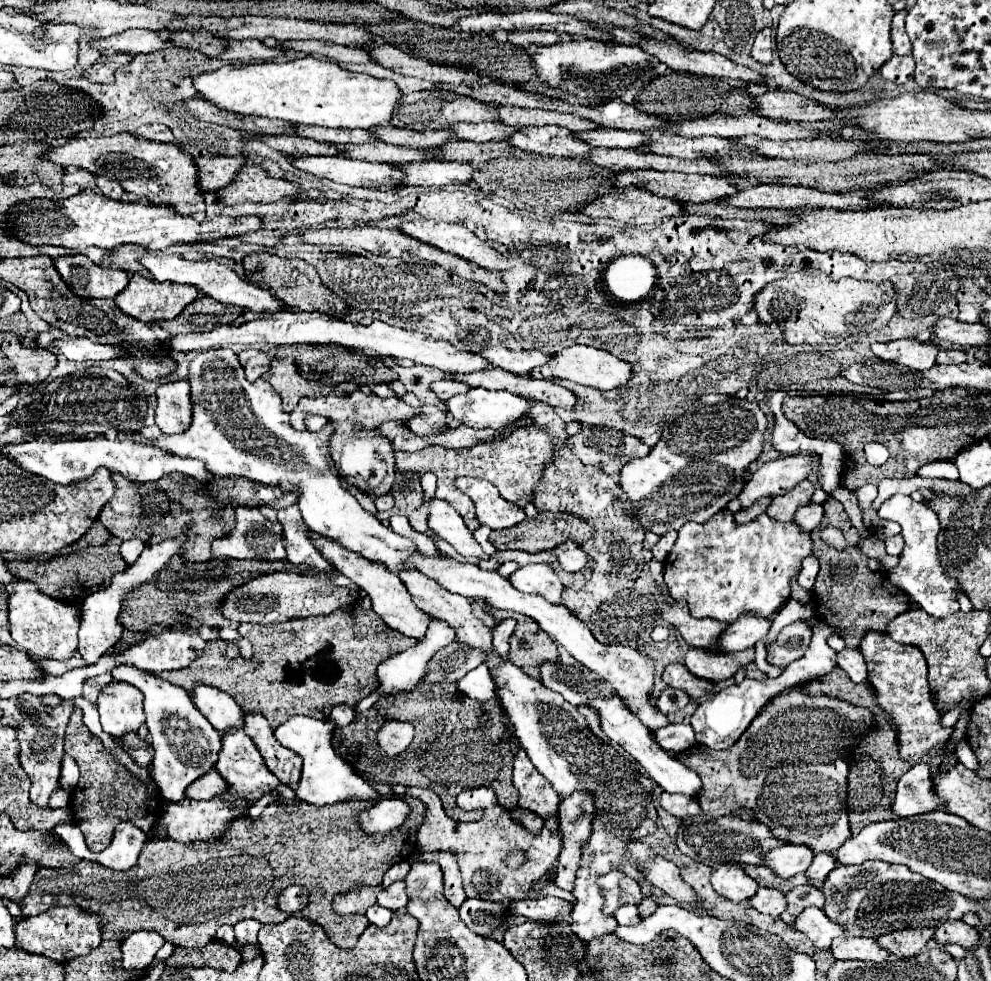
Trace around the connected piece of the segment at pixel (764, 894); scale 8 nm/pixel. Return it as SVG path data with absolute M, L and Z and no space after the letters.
M758 888L750 898L750 906L768 916L780 916L786 910L786 896L772 888Z

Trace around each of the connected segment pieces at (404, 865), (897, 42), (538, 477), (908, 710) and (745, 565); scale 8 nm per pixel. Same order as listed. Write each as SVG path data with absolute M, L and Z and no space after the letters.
M404 860L404 862L398 862L398 864L394 864L386 874L384 874L384 882L382 882L382 888L388 888L392 882L396 882L396 880L404 880L406 878L406 874L408 874L408 870L410 870L410 864Z
M900 10L894 14L894 20L892 20L892 44L894 44L894 54L898 56L912 54L912 44L904 30L904 24L906 24L906 10Z
M532 426L532 428L514 428L510 436L502 440L492 440L492 442L480 442L472 448L444 448L444 446L426 446L424 450L418 452L396 452L396 468L404 476L402 486L418 482L424 472L434 472L438 476L438 490L436 498L450 502L456 512L464 518L466 526L470 532L478 530L482 524L476 518L474 502L456 488L456 478L460 476L472 476L472 478L484 478L492 482L500 496L520 508L524 508L528 502L534 500L534 492L538 484L544 478L544 468L552 462L554 458L554 442L552 436L544 426Z
M866 632L860 646L860 654L868 666L868 684L874 688L876 704L888 714L894 724L900 758L916 764L930 764L930 752L938 750L938 754L946 754L948 742L952 736L952 728L944 728L940 724L940 712L936 710L930 688L928 688L928 668L924 654L916 646L906 646L892 642L886 632Z
M718 512L704 524L688 522L678 530L678 540L664 560L664 582L672 598L686 600L694 618L714 618L730 624L740 614L768 616L784 604L790 598L790 578L800 572L806 556L812 556L810 534L800 532L794 522L776 522L760 514L748 524L736 524L730 512Z

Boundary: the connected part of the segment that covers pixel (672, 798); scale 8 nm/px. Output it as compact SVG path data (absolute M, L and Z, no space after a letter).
M662 794L660 806L676 818L690 818L690 816L702 814L702 810L698 810L696 798L688 798L682 794Z

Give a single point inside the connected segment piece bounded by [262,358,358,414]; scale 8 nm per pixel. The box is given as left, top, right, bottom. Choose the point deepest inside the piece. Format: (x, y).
(283, 377)

